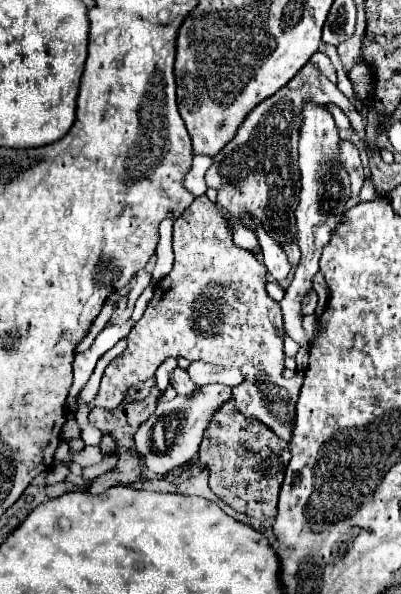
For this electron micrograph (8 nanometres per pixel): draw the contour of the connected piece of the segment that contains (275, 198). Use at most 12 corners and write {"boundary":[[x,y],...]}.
{"boundary":[[306,64],[260,102],[214,158],[218,210],[296,236],[306,102],[364,118]]}

